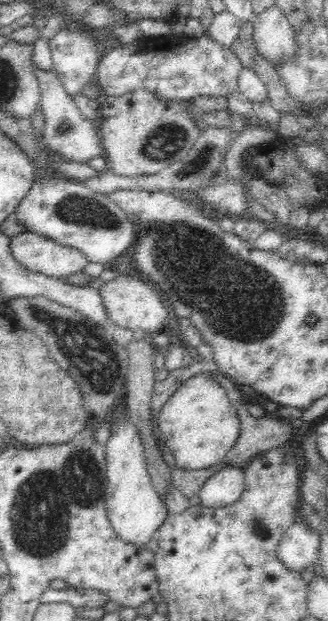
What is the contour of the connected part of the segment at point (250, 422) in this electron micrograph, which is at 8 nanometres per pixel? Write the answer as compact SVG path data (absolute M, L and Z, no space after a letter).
M208 372L208 374L215 379L223 388L225 388L227 396L236 408L237 416L240 422L240 432L237 438L237 442L233 445L233 448L229 450L225 458L223 458L223 467L239 467L243 468L247 462L252 458L255 458L259 453L265 452L273 447L278 447L285 445L285 442L291 438L293 434L291 422L286 422L280 418L263 416L263 417L253 417L247 411L247 402L243 400L241 396L243 393L239 391L238 385L229 377L221 374L221 372Z

